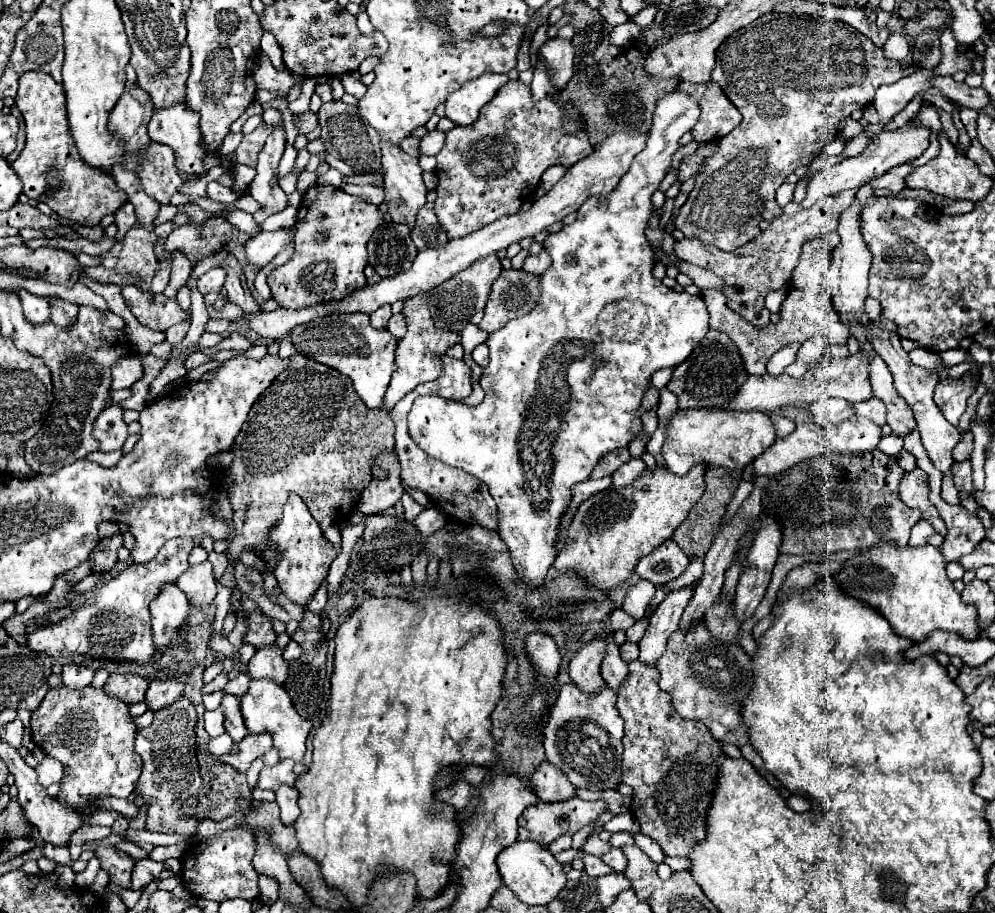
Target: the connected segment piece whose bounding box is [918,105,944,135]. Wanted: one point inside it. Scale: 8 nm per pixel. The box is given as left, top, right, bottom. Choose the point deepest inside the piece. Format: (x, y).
(928, 116)

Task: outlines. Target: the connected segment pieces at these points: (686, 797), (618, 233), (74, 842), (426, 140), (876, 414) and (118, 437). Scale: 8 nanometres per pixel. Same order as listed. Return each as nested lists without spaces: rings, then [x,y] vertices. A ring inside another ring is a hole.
[[[640,661],[630,663],[628,681],[618,691],[616,709],[624,719],[624,759],[622,759],[622,781],[634,789],[634,801],[630,805],[632,815],[642,827],[642,833],[660,845],[664,855],[688,857],[696,841],[706,837],[706,809],[710,805],[714,783],[718,775],[716,759],[722,755],[720,743],[712,737],[710,729],[700,721],[682,719],[670,703],[670,695],[658,687],[658,669]]]
[[[672,91],[668,93],[666,97],[662,97],[656,105],[656,111],[654,111],[654,125],[648,133],[648,141],[646,141],[646,147],[644,151],[640,151],[634,161],[632,161],[632,167],[630,171],[622,177],[620,185],[610,193],[610,195],[604,195],[604,197],[590,197],[580,209],[578,209],[578,219],[570,225],[564,225],[558,233],[552,233],[548,235],[548,239],[544,241],[544,247],[548,251],[548,255],[552,257],[552,265],[544,271],[542,275],[542,299],[540,303],[524,317],[520,319],[512,319],[508,321],[502,329],[494,331],[486,345],[490,347],[490,363],[488,367],[484,369],[484,375],[482,375],[482,389],[486,391],[486,397],[480,405],[476,407],[466,407],[466,405],[460,405],[456,401],[448,401],[448,399],[442,399],[442,397],[418,397],[412,405],[412,411],[408,413],[408,433],[410,437],[416,441],[416,445],[426,451],[430,457],[436,457],[440,459],[442,463],[450,465],[450,467],[458,467],[470,475],[474,475],[476,479],[484,481],[488,487],[490,487],[490,495],[494,497],[496,505],[498,505],[498,533],[500,533],[500,539],[508,545],[508,551],[510,551],[510,557],[512,557],[512,565],[514,565],[514,571],[518,573],[518,577],[522,581],[528,581],[532,583],[532,587],[540,587],[542,581],[546,579],[554,559],[556,559],[556,529],[558,529],[558,519],[562,517],[562,513],[568,509],[568,503],[570,503],[570,489],[572,485],[580,483],[580,481],[586,481],[594,469],[594,465],[602,459],[602,455],[606,455],[608,451],[614,451],[614,449],[622,449],[626,447],[634,437],[636,433],[640,433],[642,429],[642,421],[636,417],[636,411],[642,403],[642,393],[646,391],[648,383],[650,383],[650,377],[654,371],[662,369],[662,367],[676,367],[680,365],[690,353],[692,349],[704,339],[704,335],[708,333],[708,311],[706,311],[706,305],[702,301],[702,297],[698,295],[690,295],[690,293],[678,293],[670,287],[666,287],[660,279],[656,279],[652,275],[652,269],[654,269],[654,251],[644,235],[644,229],[646,229],[646,223],[648,223],[648,217],[652,213],[652,193],[658,189],[660,181],[664,179],[670,163],[672,163],[672,153],[680,147],[680,137],[684,133],[688,133],[696,121],[698,121],[698,115],[700,115],[700,107],[698,103],[688,97],[686,93],[682,91]]]
[[[84,823],[72,837],[70,837],[70,853],[72,853],[72,861],[76,861],[82,853],[82,845],[89,841],[102,840],[109,837],[112,834],[111,827],[105,826],[92,826]]]
[[[430,131],[430,133],[424,135],[422,141],[420,141],[422,153],[424,153],[424,155],[436,155],[436,153],[442,149],[444,139],[446,139],[446,135],[444,135],[442,131]]]
[[[872,399],[872,401],[864,401],[864,403],[856,403],[856,413],[864,415],[868,419],[872,419],[878,425],[886,423],[886,405],[880,399]]]
[[[112,403],[100,413],[94,425],[94,437],[100,441],[100,451],[122,449],[128,437],[128,425],[124,423],[124,409],[118,403]]]

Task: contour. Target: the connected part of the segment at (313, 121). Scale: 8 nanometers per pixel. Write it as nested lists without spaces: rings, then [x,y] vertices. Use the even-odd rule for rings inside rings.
[[[304,111],[304,113],[294,115],[294,123],[298,127],[298,135],[308,135],[310,131],[318,127],[318,117],[312,111]]]

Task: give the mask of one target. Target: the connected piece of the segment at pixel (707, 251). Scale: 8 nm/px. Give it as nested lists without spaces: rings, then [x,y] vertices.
[[[858,189],[836,193],[836,197],[824,197],[824,201],[820,201],[820,205],[814,205],[812,209],[798,211],[794,215],[782,215],[776,221],[772,221],[772,227],[768,227],[768,259],[760,259],[760,255],[764,253],[762,243],[748,243],[740,251],[744,253],[746,249],[750,249],[750,253],[746,251],[744,257],[740,257],[740,251],[728,253],[728,251],[716,249],[712,245],[704,245],[702,241],[696,241],[694,237],[676,241],[674,253],[682,261],[688,261],[688,263],[694,263],[698,267],[714,271],[726,283],[726,291],[722,291],[722,293],[728,299],[728,307],[734,313],[738,313],[740,317],[744,317],[746,321],[750,321],[752,325],[764,327],[764,325],[770,323],[770,311],[764,307],[766,295],[770,291],[774,291],[774,289],[788,287],[788,283],[792,279],[792,271],[798,265],[800,247],[806,241],[810,241],[810,239],[814,239],[814,237],[818,237],[822,233],[836,231],[840,213],[846,207],[850,207],[856,191]]]

